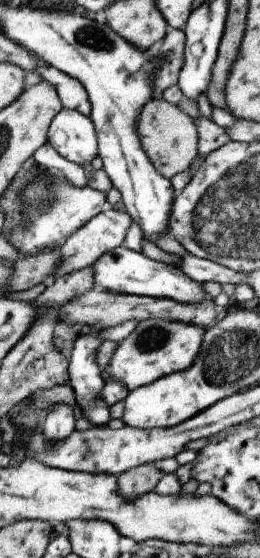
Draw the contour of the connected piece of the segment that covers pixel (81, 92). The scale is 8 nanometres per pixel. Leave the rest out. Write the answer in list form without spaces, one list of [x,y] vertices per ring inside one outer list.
[[[37,62],[34,70],[43,80],[49,81],[56,90],[63,109],[76,110],[86,117],[89,114],[89,101],[83,86],[78,80],[59,72],[52,66]]]

